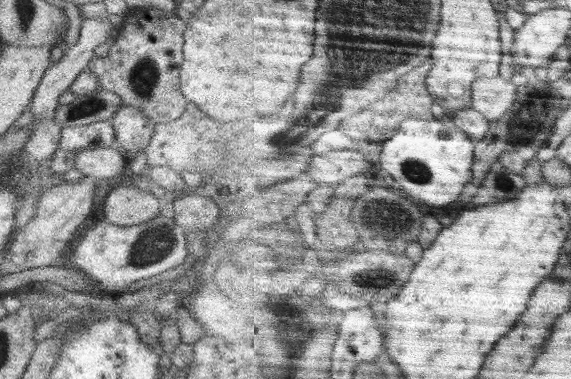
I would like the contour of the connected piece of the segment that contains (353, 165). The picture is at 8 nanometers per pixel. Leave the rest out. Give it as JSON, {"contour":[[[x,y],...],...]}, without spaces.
{"contour":[[[335,150],[329,154],[314,156],[310,161],[307,174],[319,185],[338,187],[341,182],[357,176],[361,172],[370,172],[369,156],[355,150]]]}

